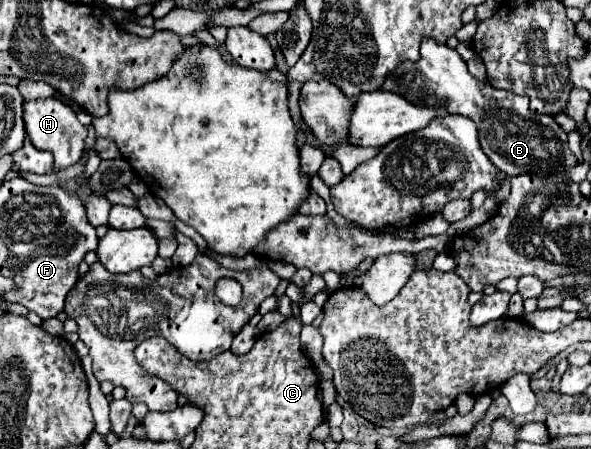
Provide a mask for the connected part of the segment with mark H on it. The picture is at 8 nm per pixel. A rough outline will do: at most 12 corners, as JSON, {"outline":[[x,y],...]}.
{"outline":[[57,98],[25,100],[31,144],[73,166],[87,128]]}

